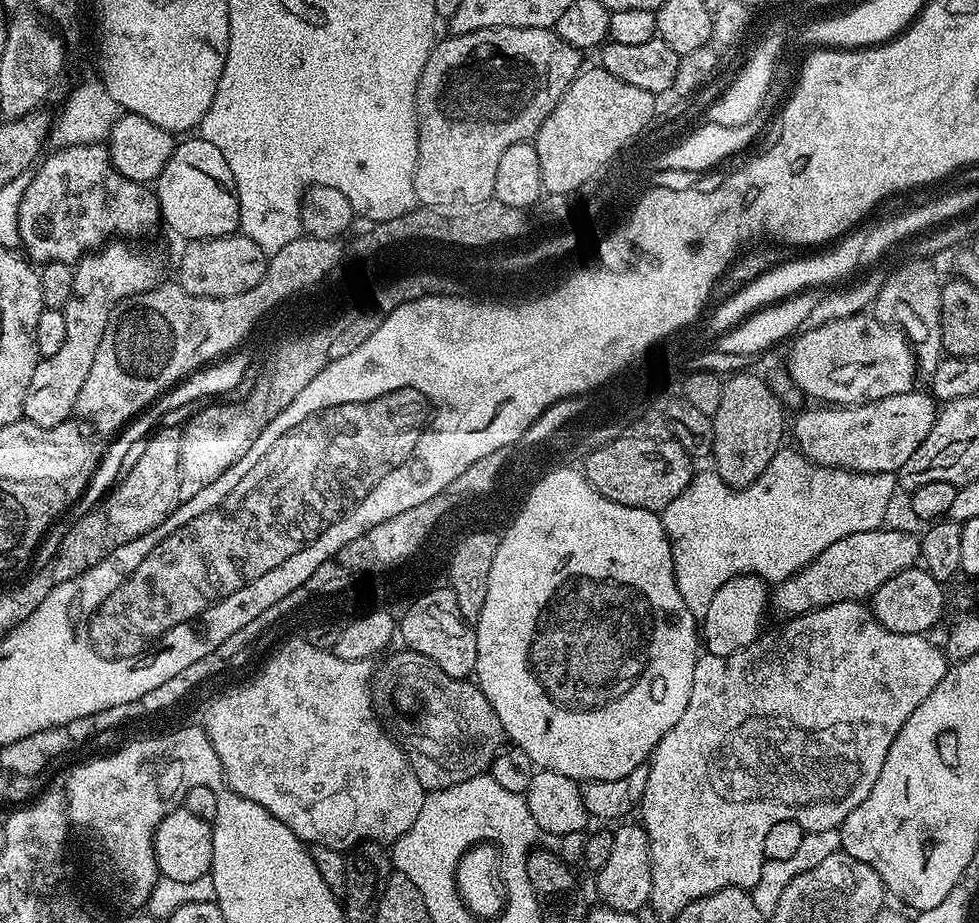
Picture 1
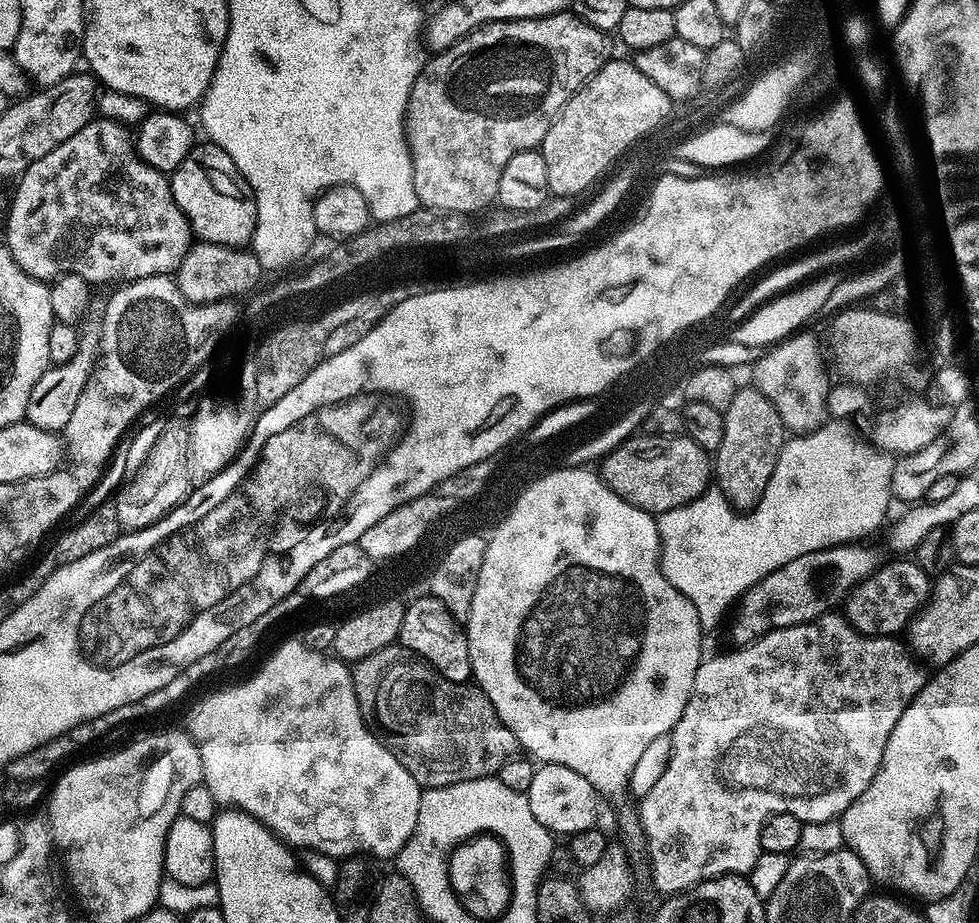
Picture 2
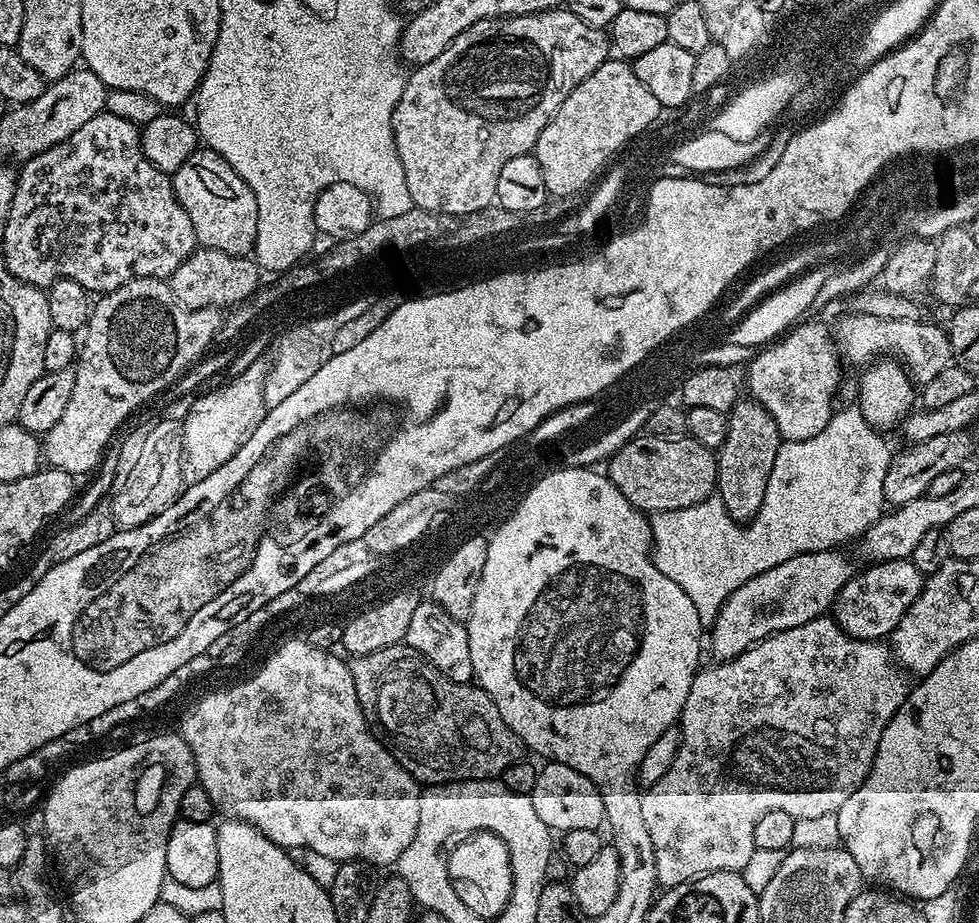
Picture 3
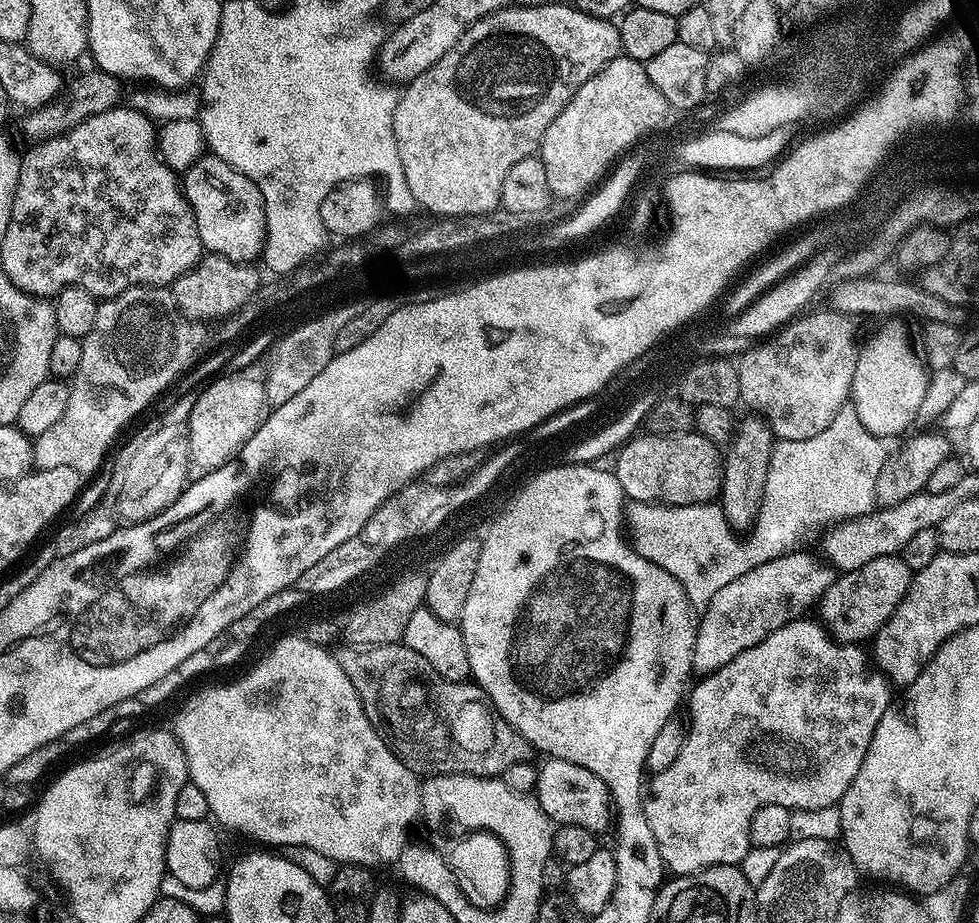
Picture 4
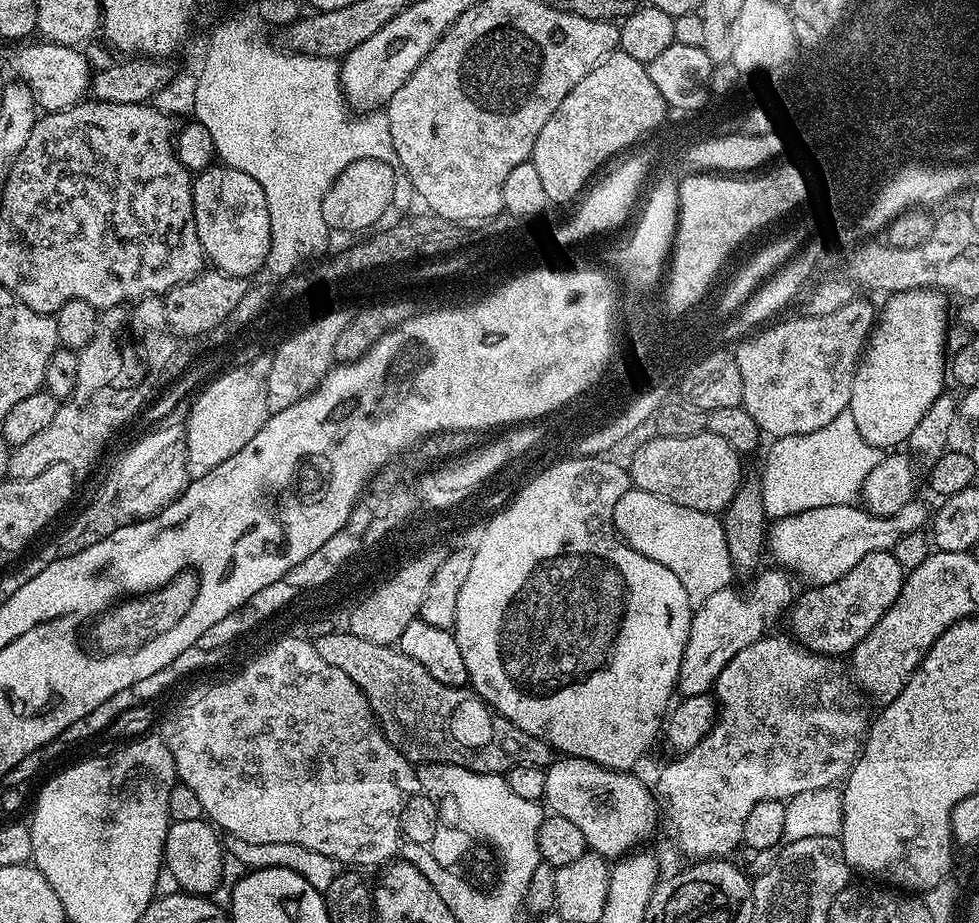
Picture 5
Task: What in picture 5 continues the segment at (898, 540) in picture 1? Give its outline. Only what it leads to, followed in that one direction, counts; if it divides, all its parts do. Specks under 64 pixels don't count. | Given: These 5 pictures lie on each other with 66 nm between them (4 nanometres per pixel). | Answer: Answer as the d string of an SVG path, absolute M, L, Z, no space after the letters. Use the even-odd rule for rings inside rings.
M776 566L763 572L751 581L753 584L745 592L739 592L736 586L723 588L718 594L710 594L710 598L693 611L678 681L681 697L705 695L715 685L718 674L722 674L730 658L734 658L738 650L746 650L746 646L761 640L771 629L768 627L791 609L798 592L798 588L792 585L793 577Z

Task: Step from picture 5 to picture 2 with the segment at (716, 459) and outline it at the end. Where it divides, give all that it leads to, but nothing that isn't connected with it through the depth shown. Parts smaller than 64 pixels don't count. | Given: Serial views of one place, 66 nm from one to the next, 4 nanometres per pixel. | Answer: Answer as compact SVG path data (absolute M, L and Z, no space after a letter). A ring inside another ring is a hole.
M687 434L677 436L640 435L631 435L599 461L598 475L600 479L611 492L618 494L618 498L647 512L663 514L683 504L689 504L691 500L708 490L714 476L714 464L709 453L704 452L702 446L698 446L698 442L694 442Z

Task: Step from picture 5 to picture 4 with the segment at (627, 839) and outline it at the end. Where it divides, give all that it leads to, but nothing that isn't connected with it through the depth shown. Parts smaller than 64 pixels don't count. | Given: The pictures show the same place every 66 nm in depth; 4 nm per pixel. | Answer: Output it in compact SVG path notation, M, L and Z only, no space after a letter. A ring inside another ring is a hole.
M545 759L538 768L538 782L534 797L540 804L548 819L557 825L573 824L597 834L603 833L604 827L609 827L614 812L610 807L608 787L598 778L598 774L590 774L582 766L565 760Z

